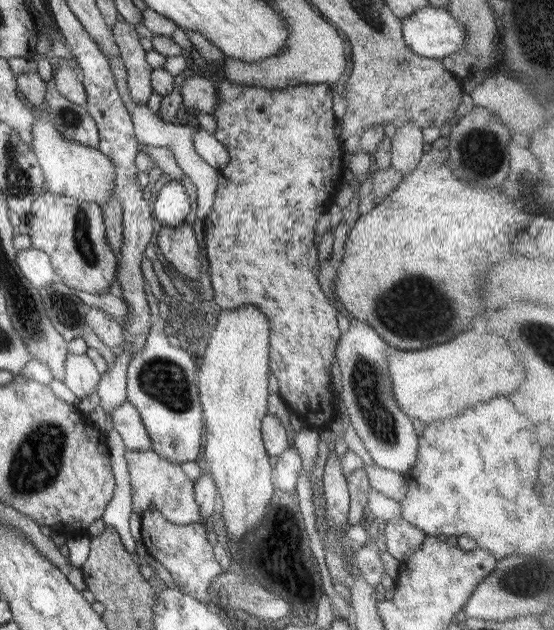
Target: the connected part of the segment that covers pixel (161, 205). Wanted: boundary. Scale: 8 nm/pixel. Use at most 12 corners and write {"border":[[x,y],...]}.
{"border":[[168,181],[156,191],[153,217],[177,227],[189,211],[180,182]]}

